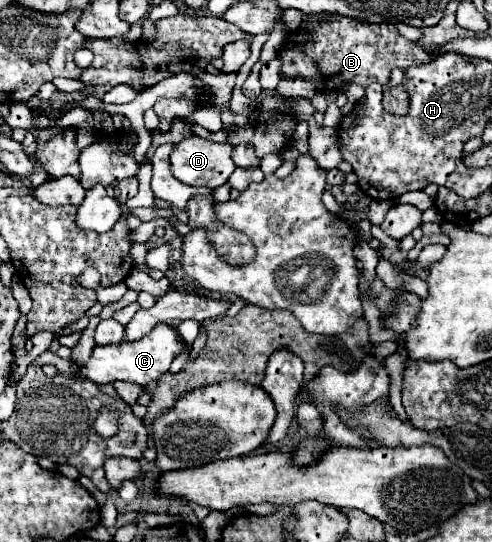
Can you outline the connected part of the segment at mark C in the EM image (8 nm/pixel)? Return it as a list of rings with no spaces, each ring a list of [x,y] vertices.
[[[159,323],[153,327],[151,333],[147,333],[139,341],[125,341],[119,345],[95,347],[91,359],[87,363],[79,363],[79,375],[87,375],[87,379],[95,383],[111,383],[115,379],[121,379],[121,381],[131,381],[135,385],[145,387],[149,383],[159,381],[159,377],[169,371],[171,361],[185,349],[189,349],[189,345],[183,341],[177,329],[171,325]]]

